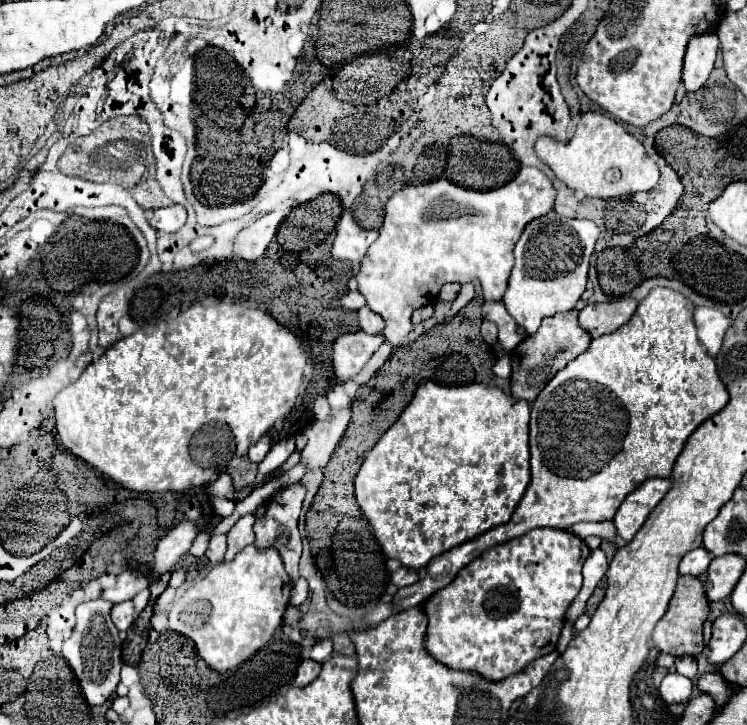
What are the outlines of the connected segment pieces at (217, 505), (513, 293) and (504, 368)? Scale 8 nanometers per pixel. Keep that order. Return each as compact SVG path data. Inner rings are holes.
M213 499L211 503L213 503L213 511L219 513L219 515L223 515L223 517L231 515L233 509L235 509L235 503L229 501L229 499Z
M555 211L525 225L515 245L515 265L503 303L519 327L533 335L545 317L575 309L587 283L589 261L595 251L599 227L589 219L569 219Z
M505 355L505 357L499 357L499 361L495 363L493 367L493 373L497 377L503 377L503 379L509 379L511 377L511 359Z

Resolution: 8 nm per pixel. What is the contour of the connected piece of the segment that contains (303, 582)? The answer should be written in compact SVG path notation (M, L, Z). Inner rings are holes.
M299 579L295 585L293 585L293 591L291 591L291 605L301 605L309 595L309 583L307 579Z

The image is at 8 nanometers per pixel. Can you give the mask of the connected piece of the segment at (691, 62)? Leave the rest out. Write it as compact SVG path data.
M715 33L691 37L683 63L683 83L687 91L697 91L707 81L717 57L717 47L719 39Z

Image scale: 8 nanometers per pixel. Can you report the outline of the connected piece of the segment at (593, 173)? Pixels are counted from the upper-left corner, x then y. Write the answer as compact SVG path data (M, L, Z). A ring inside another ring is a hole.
M599 111L581 113L575 135L567 143L553 141L549 135L539 137L535 141L535 153L563 185L587 199L611 199L627 193L651 191L659 181L659 167L649 159L641 141L619 125L619 121Z

